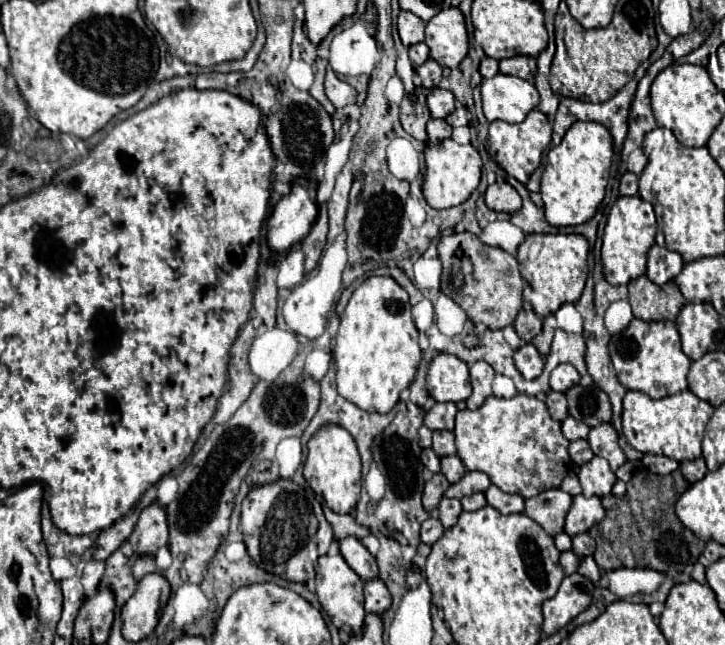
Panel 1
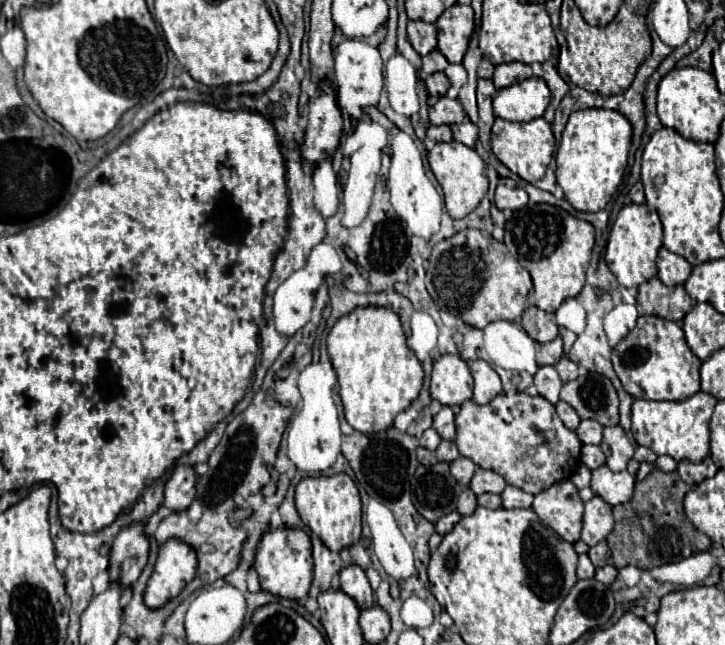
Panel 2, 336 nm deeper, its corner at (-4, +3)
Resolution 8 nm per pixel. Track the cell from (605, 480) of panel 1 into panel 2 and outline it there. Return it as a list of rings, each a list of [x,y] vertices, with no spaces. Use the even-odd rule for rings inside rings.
[[[607,466],[593,470],[591,490],[611,506],[629,502],[629,498],[633,496],[633,486],[635,478],[629,472],[611,472]]]

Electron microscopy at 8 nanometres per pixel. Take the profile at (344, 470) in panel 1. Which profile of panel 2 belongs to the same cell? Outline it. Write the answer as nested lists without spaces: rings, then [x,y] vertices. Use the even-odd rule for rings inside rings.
[[[347,474],[303,478],[295,488],[295,506],[303,524],[321,538],[331,552],[351,548],[361,538],[361,500],[355,482]]]

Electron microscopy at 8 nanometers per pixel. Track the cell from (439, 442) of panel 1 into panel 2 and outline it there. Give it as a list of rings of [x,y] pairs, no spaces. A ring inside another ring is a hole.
[[[441,440],[439,448],[435,450],[435,456],[439,462],[453,462],[459,458],[459,450],[455,446],[455,442],[447,442],[447,440]]]

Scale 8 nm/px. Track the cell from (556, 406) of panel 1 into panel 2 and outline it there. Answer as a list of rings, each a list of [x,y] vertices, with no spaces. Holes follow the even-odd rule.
[[[557,402],[555,408],[557,408],[557,414],[559,414],[561,422],[563,422],[567,428],[575,430],[575,428],[579,426],[581,418],[577,416],[577,412],[573,412],[573,408],[569,408],[569,404],[565,404],[565,402]]]

